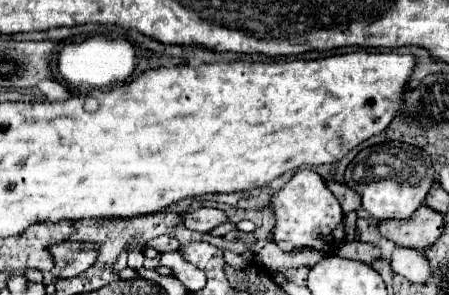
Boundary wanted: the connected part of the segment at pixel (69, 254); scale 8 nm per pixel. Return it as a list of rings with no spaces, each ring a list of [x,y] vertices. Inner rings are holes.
[[[60,242],[56,246],[48,246],[48,252],[54,258],[54,268],[50,272],[58,278],[74,278],[86,272],[98,256],[94,244],[82,242]]]

